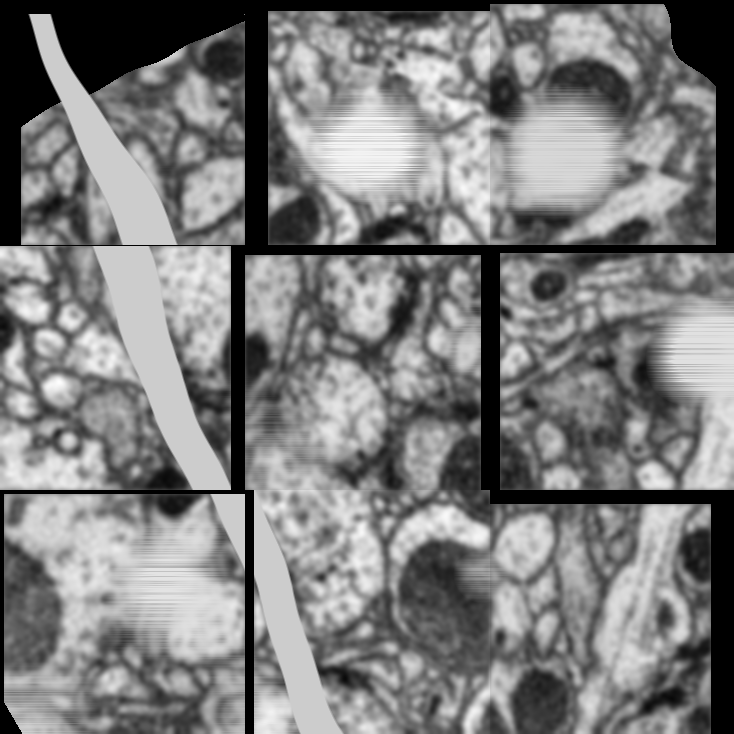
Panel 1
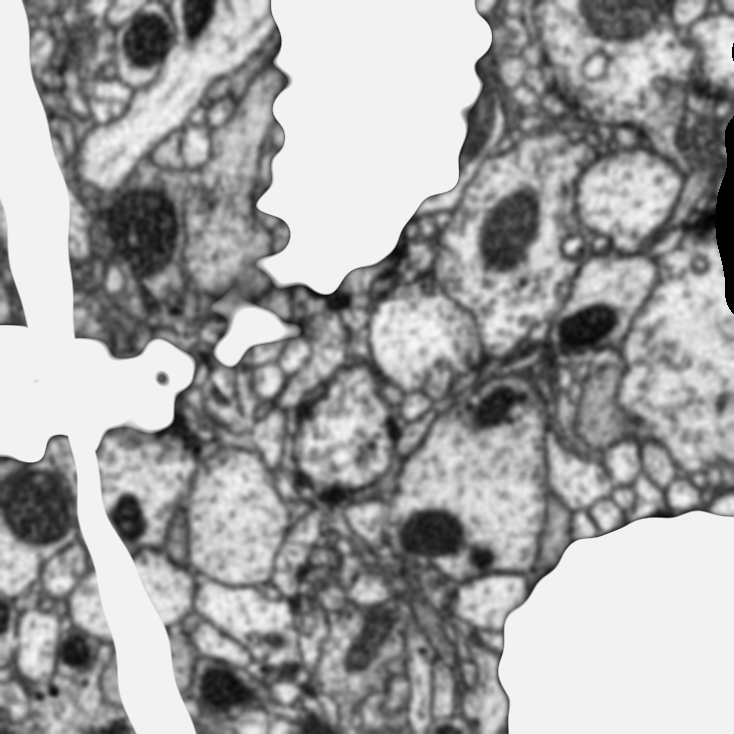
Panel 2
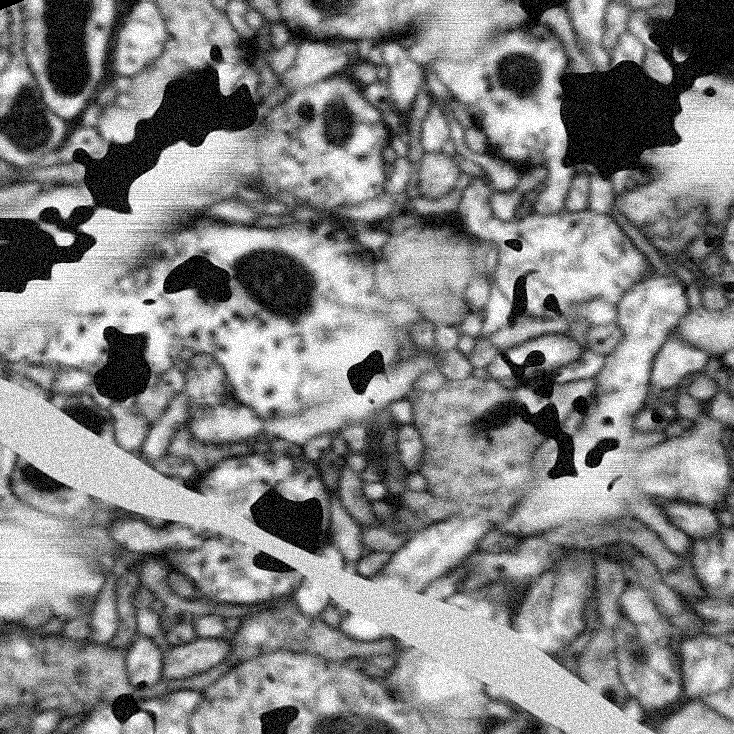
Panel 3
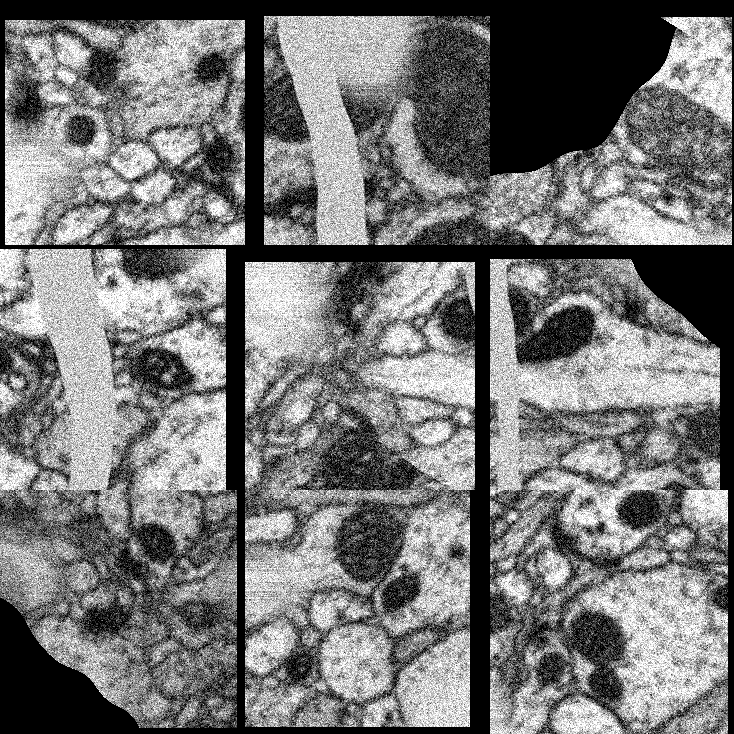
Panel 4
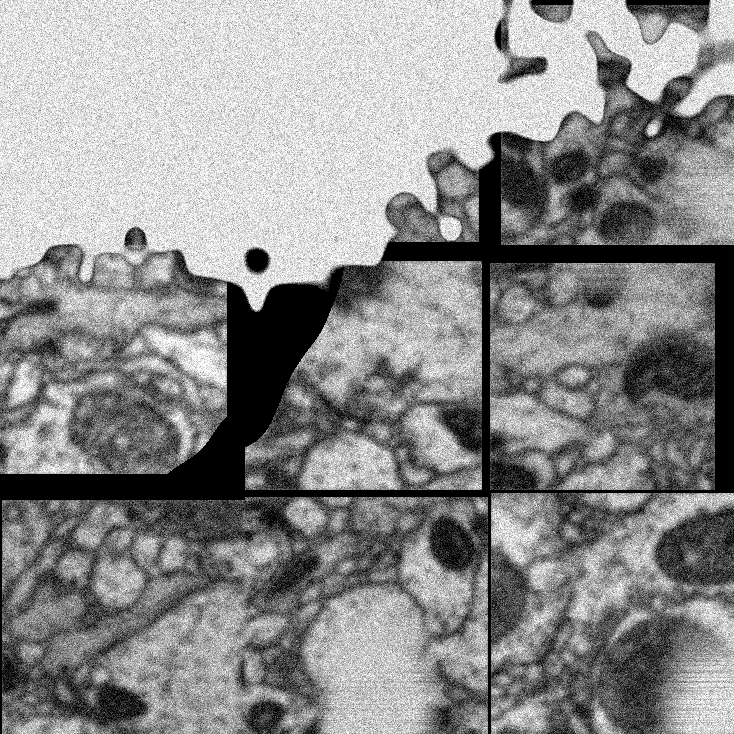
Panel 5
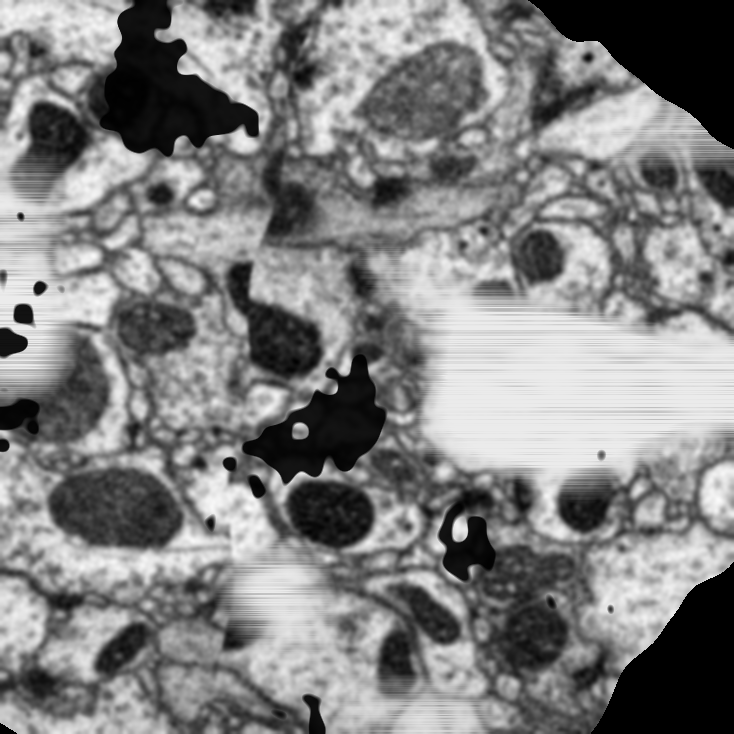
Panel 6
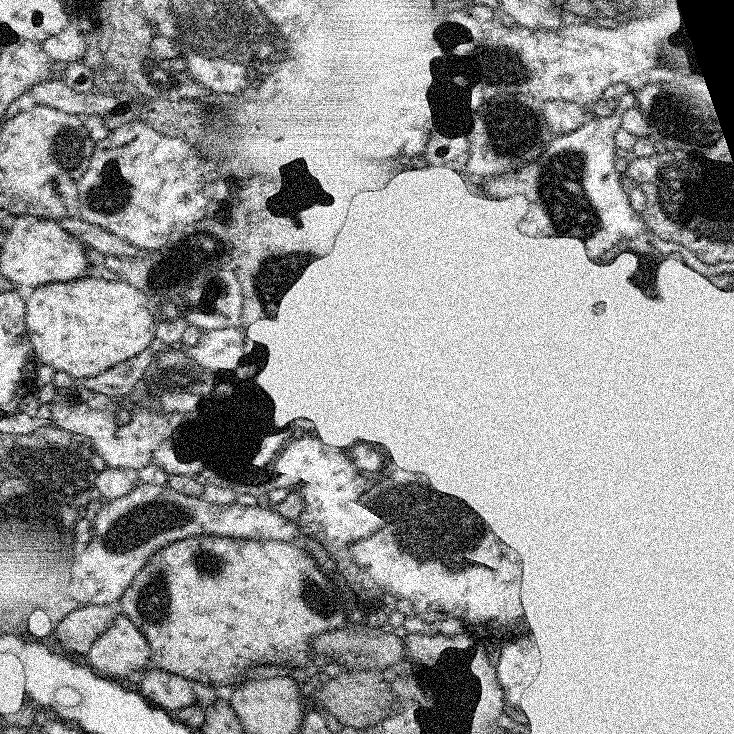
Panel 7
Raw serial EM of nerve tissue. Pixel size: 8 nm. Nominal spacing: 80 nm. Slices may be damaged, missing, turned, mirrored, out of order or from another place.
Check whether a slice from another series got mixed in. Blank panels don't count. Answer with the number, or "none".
3

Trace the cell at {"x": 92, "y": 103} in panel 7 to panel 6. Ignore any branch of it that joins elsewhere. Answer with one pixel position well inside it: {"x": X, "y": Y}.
{"x": 566, "y": 209}

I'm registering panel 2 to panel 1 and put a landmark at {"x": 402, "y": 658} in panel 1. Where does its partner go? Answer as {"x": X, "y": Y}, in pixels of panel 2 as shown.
{"x": 510, "y": 86}

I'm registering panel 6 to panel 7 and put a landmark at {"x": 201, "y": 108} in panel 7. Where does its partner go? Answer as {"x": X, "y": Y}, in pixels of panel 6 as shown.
{"x": 414, "y": 190}

